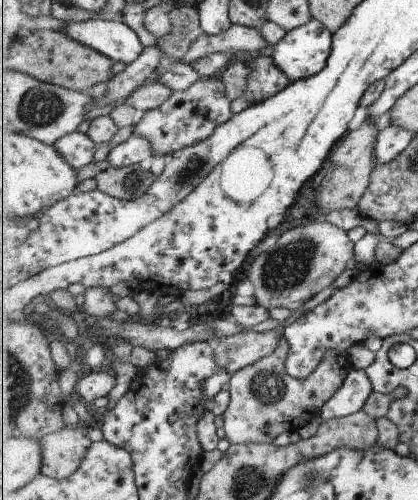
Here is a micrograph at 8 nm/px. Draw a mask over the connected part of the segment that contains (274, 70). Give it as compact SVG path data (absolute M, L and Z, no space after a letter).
M270 52L252 56L253 73L242 98L258 104L284 90L291 80L275 65Z

